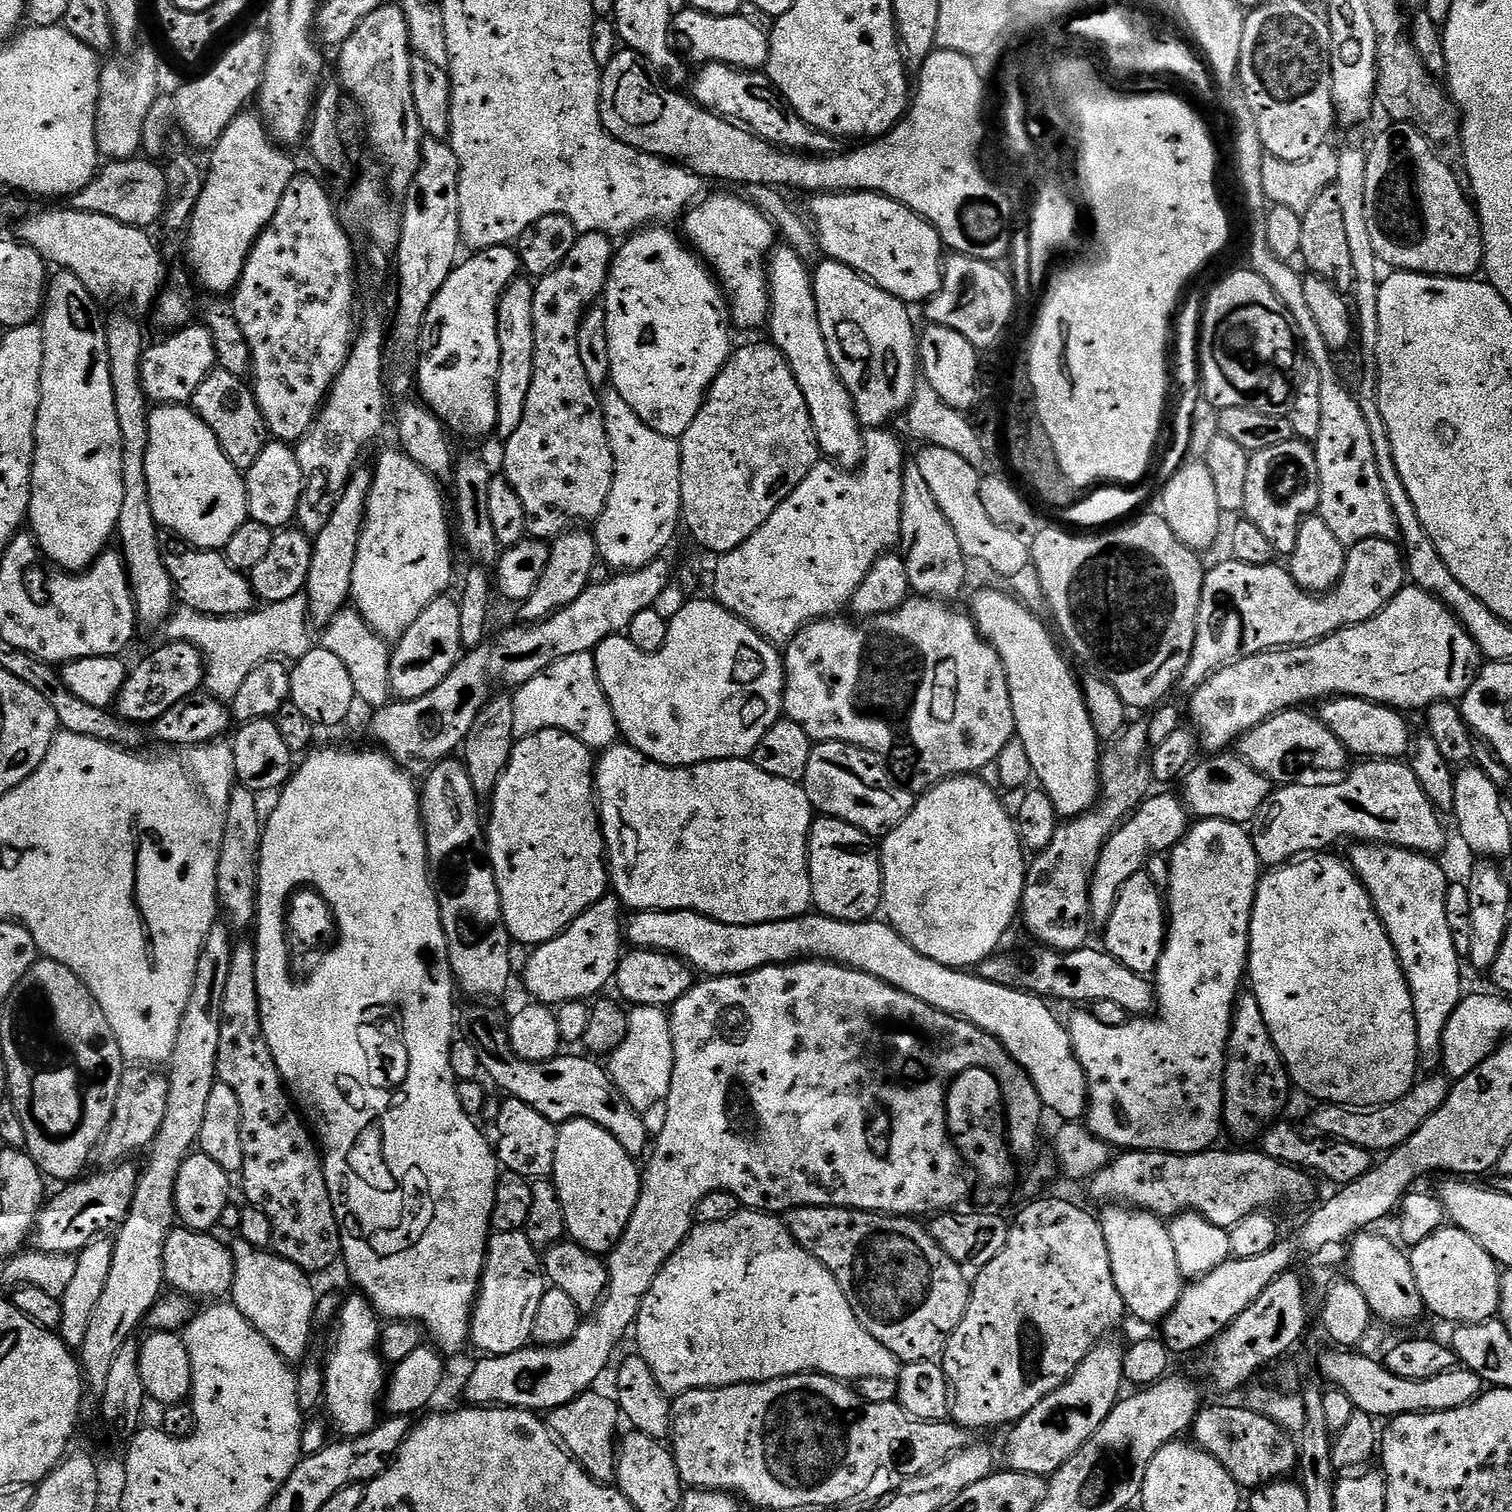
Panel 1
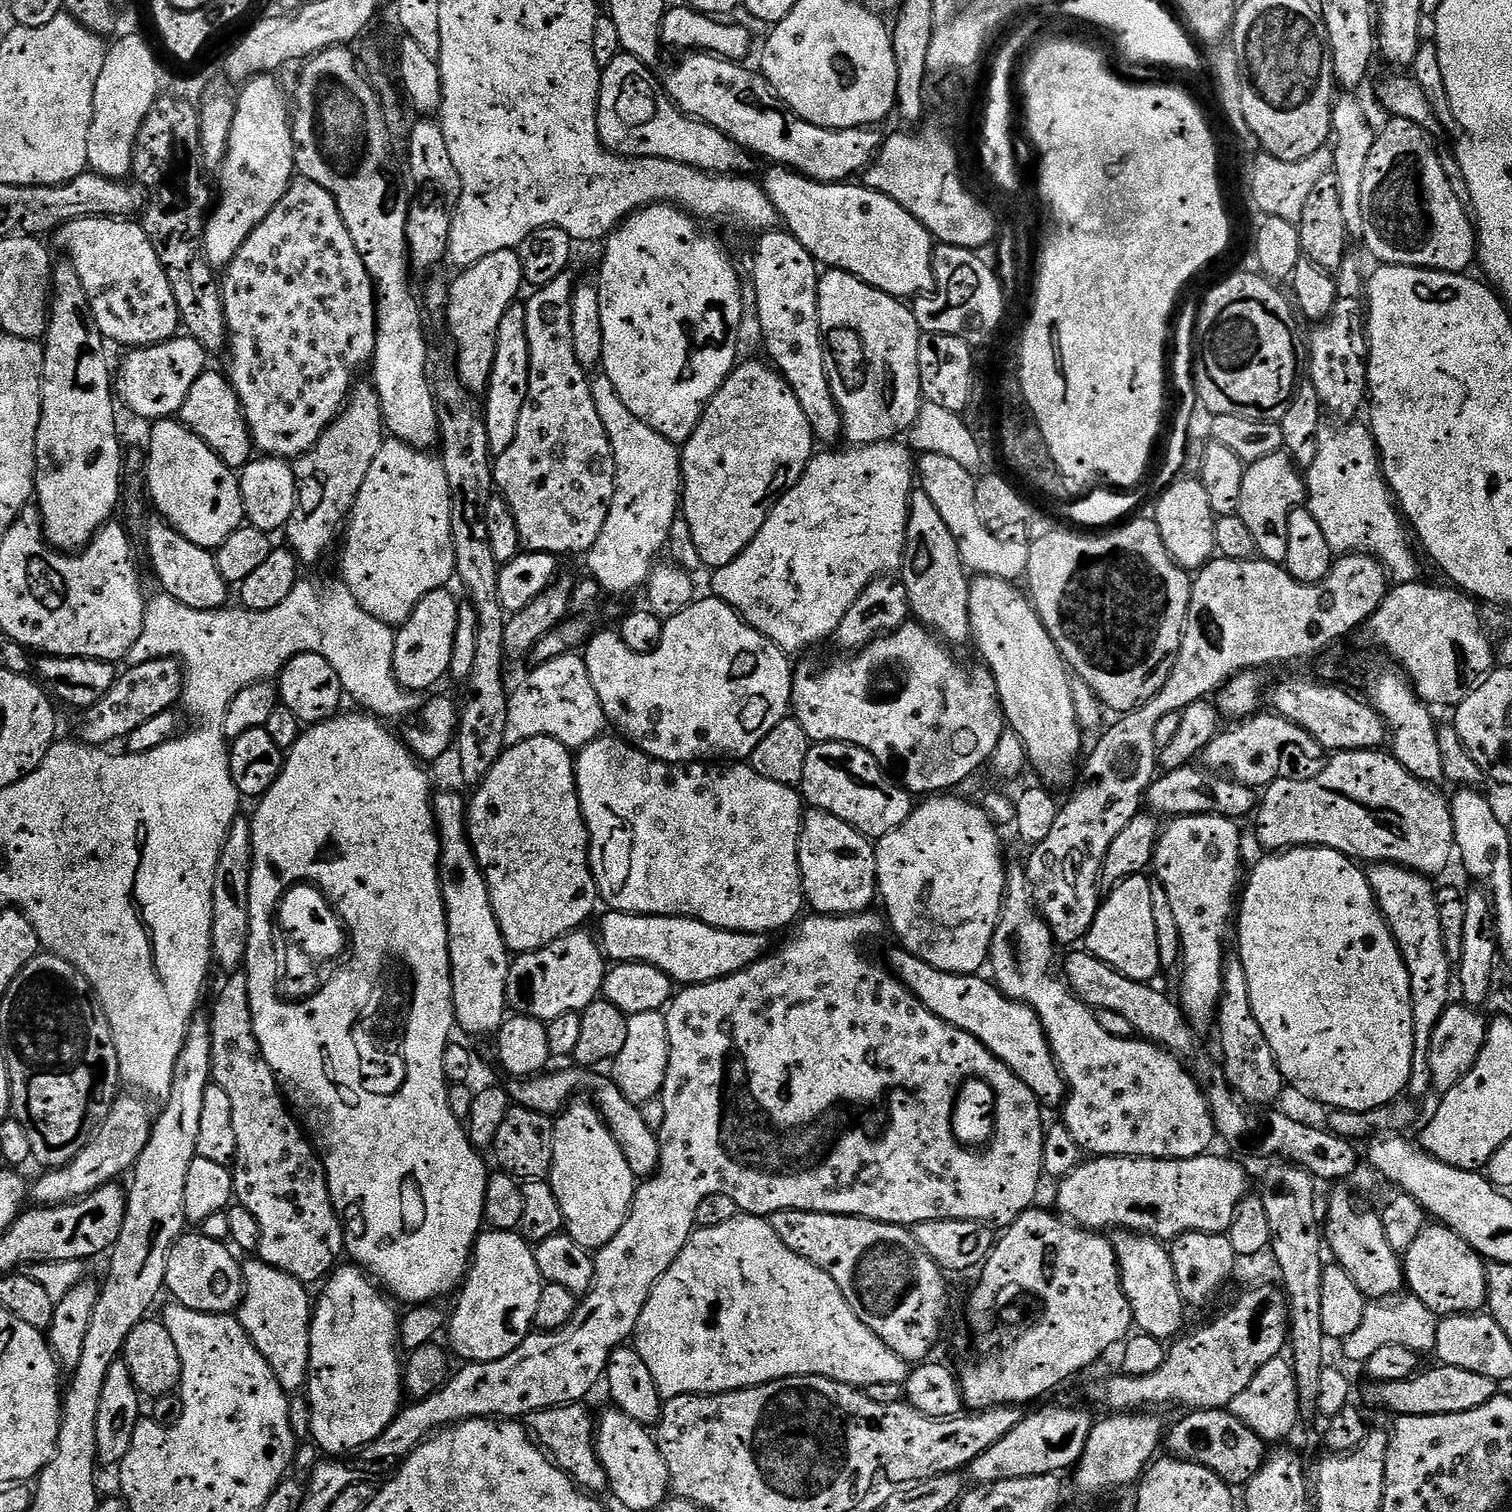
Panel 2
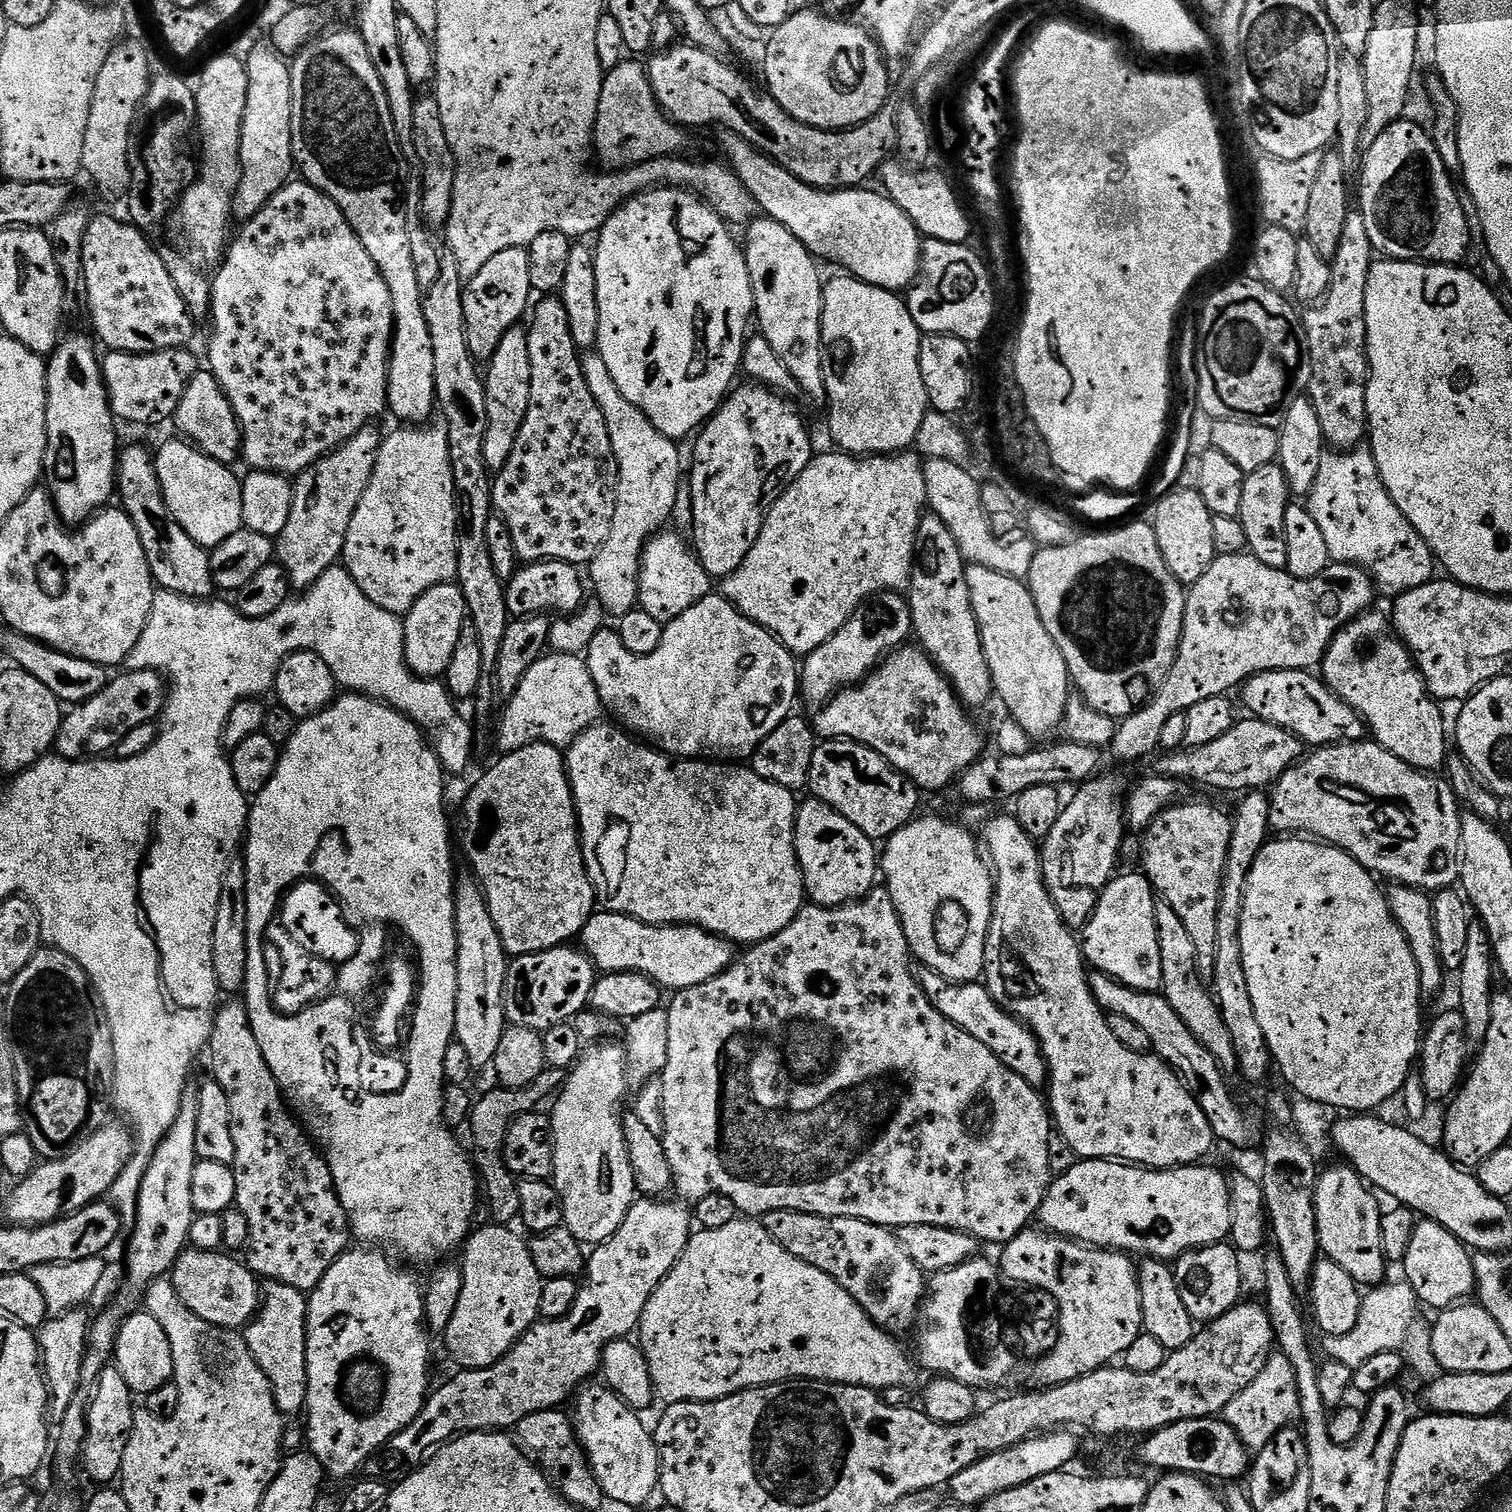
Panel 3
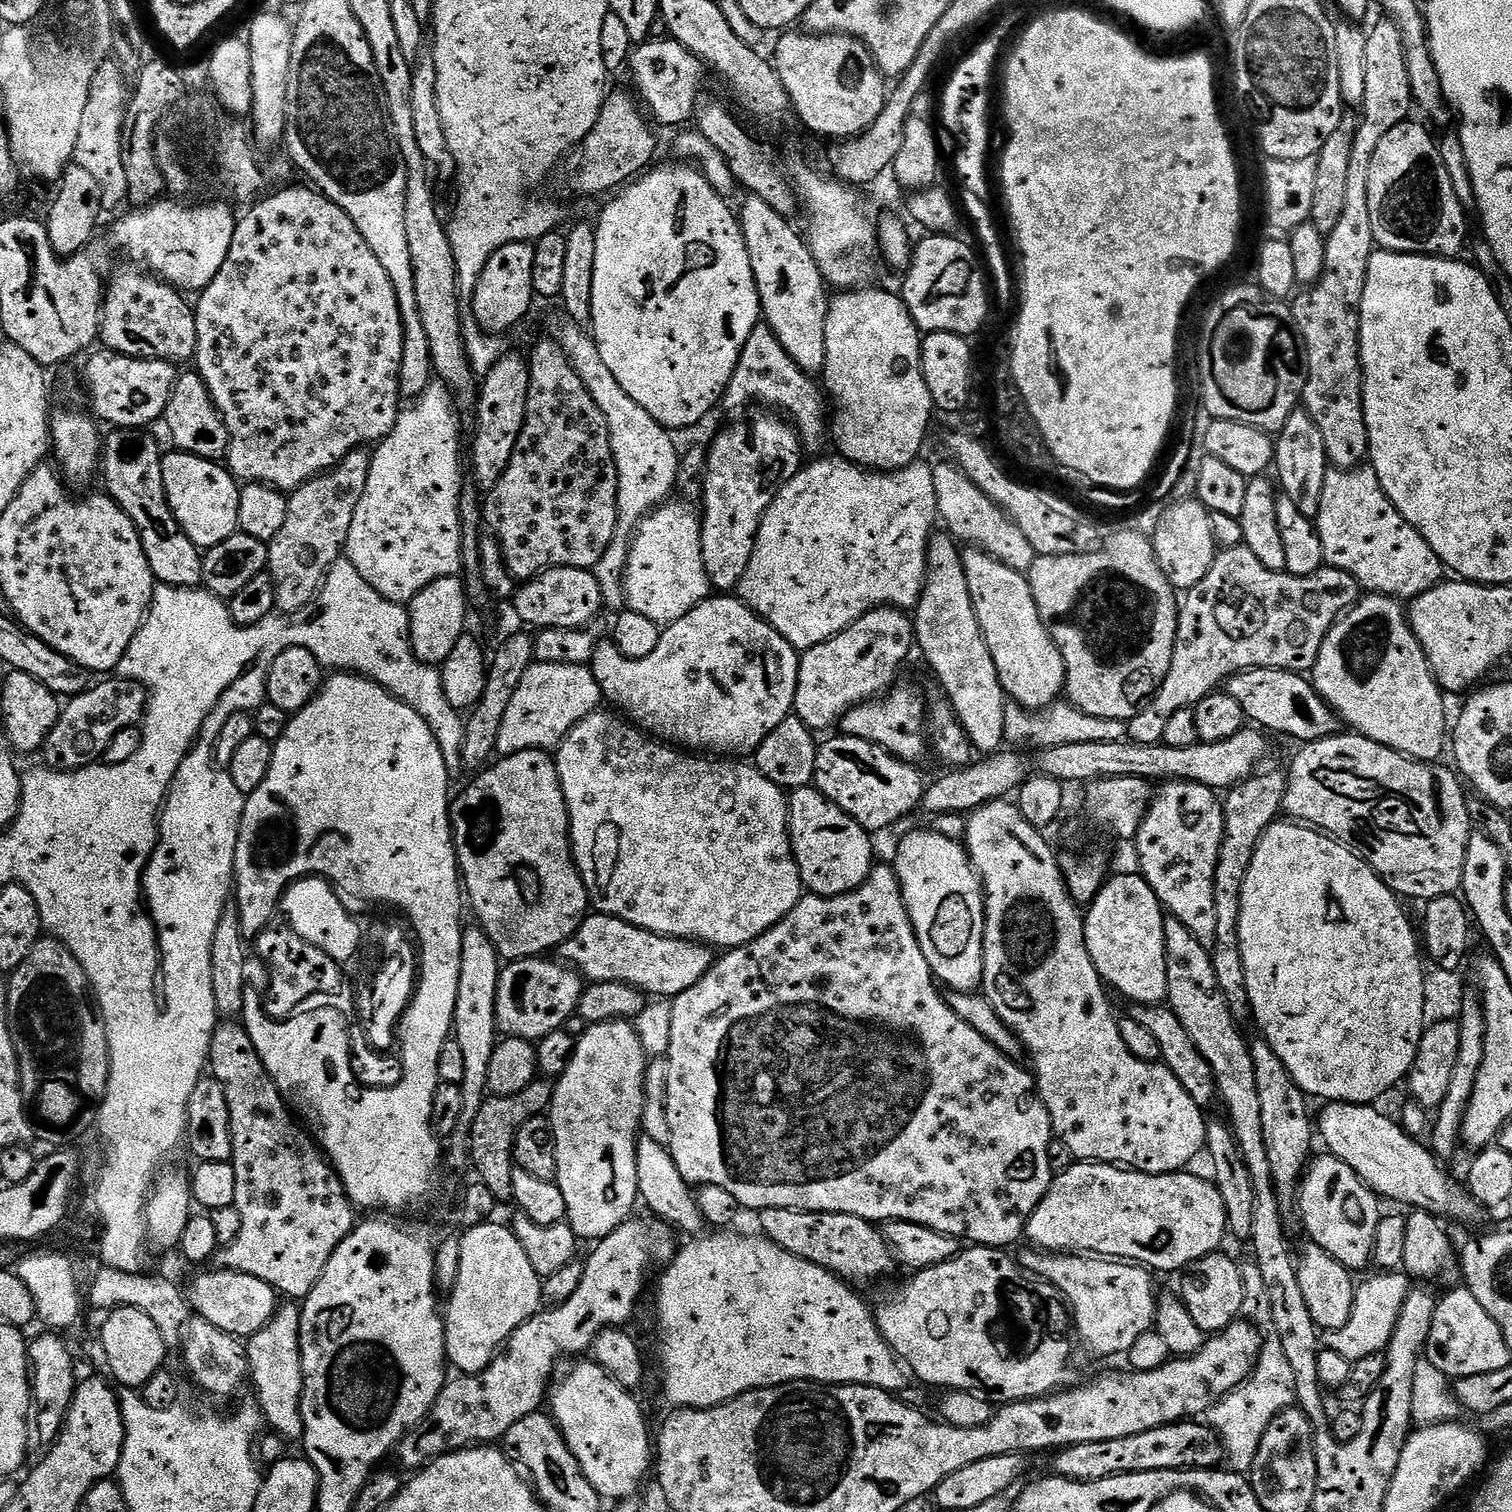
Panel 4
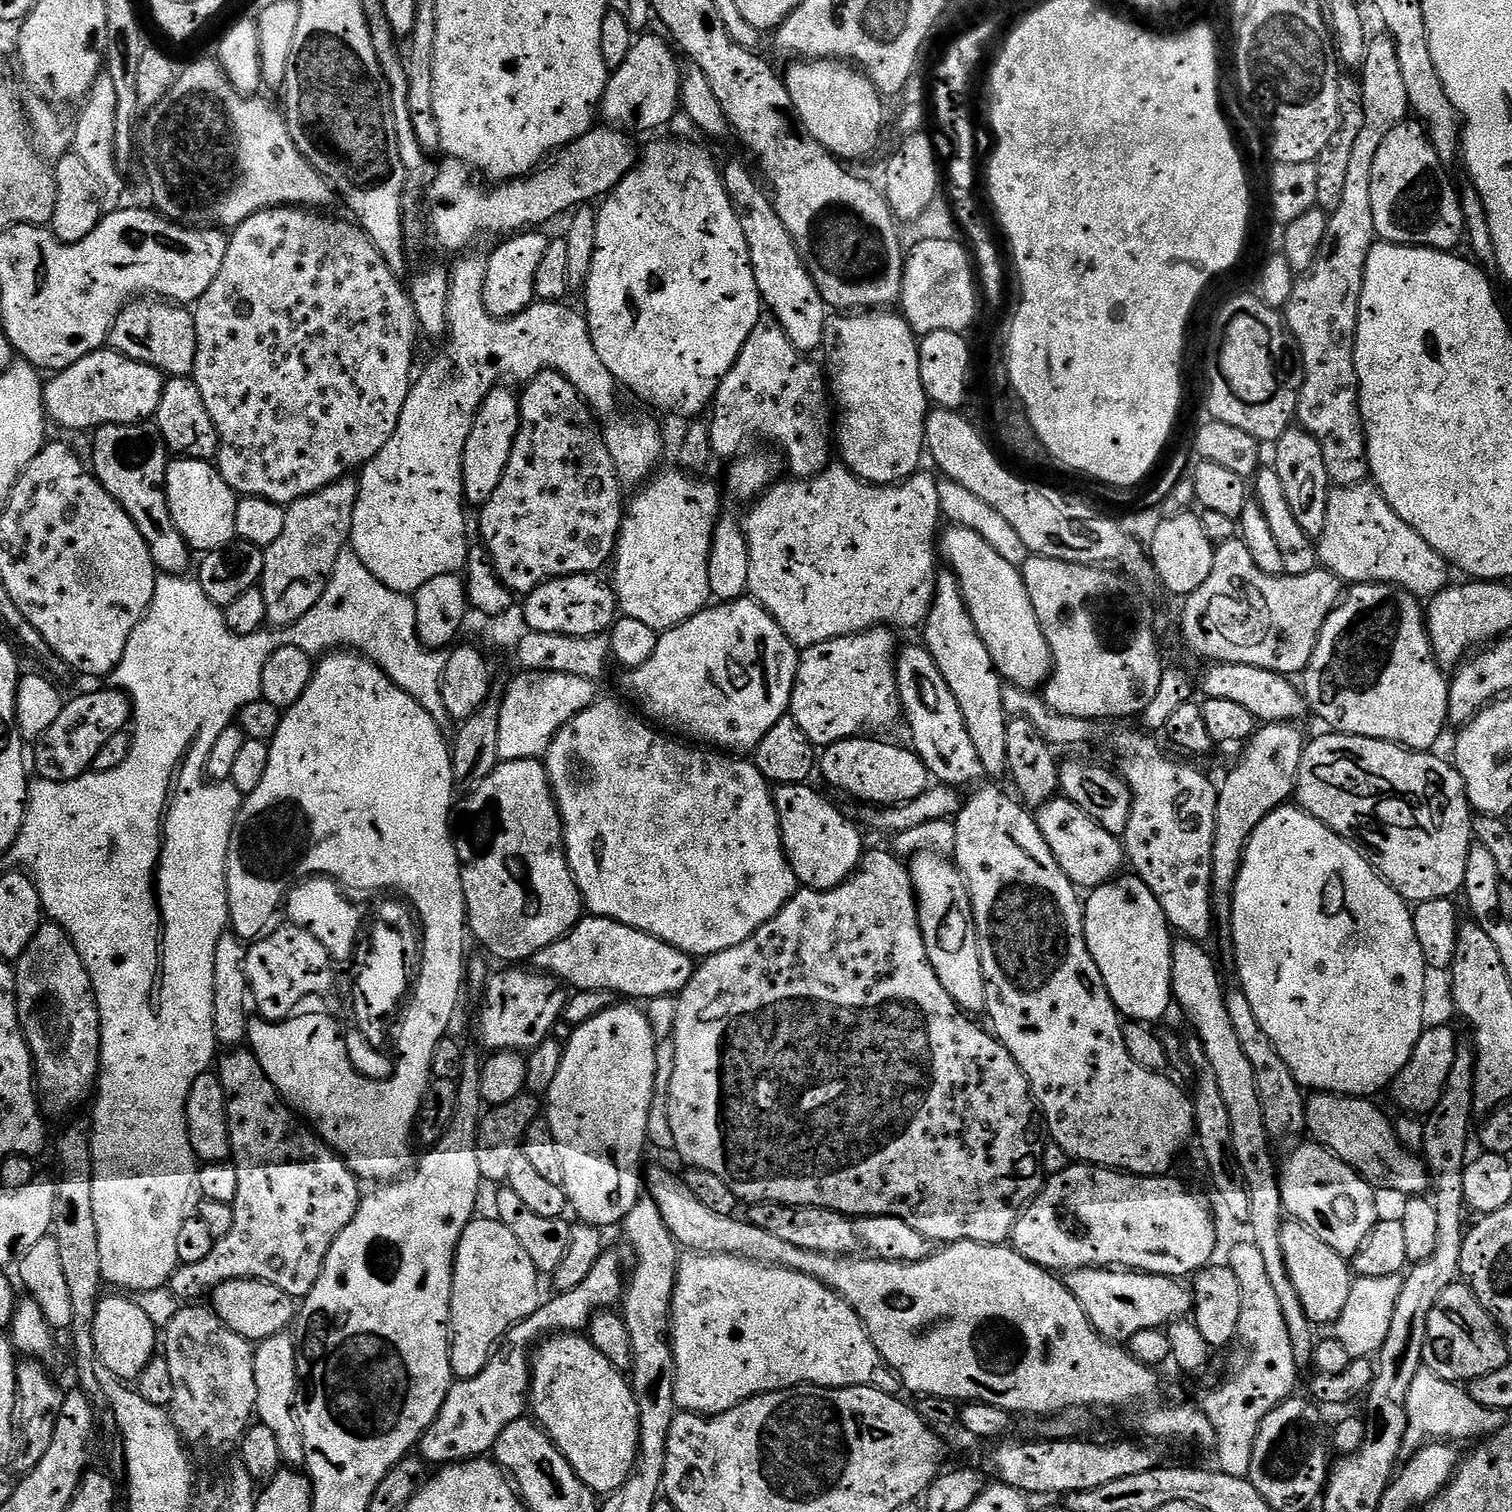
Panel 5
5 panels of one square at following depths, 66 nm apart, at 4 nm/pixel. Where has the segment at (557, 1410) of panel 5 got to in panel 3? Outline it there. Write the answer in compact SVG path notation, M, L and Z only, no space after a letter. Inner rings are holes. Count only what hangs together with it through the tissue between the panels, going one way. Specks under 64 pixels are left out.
M596 1382L579 1389L575 1397L574 1423L576 1436L588 1456L605 1497L616 1504L636 1508L653 1495L660 1486L660 1455L653 1433L640 1421L641 1413L603 1383Z

